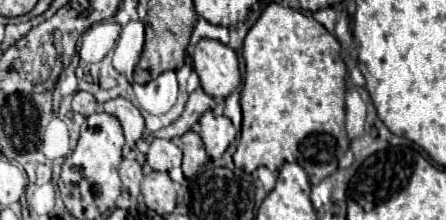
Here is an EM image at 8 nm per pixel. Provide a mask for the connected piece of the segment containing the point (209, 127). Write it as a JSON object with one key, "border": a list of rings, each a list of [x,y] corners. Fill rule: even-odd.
{"border":[[[206,111],[200,117],[200,137],[206,145],[206,151],[212,159],[220,157],[228,145],[234,141],[236,137],[236,129],[232,125],[232,121],[224,115],[216,115],[214,111]]]}

